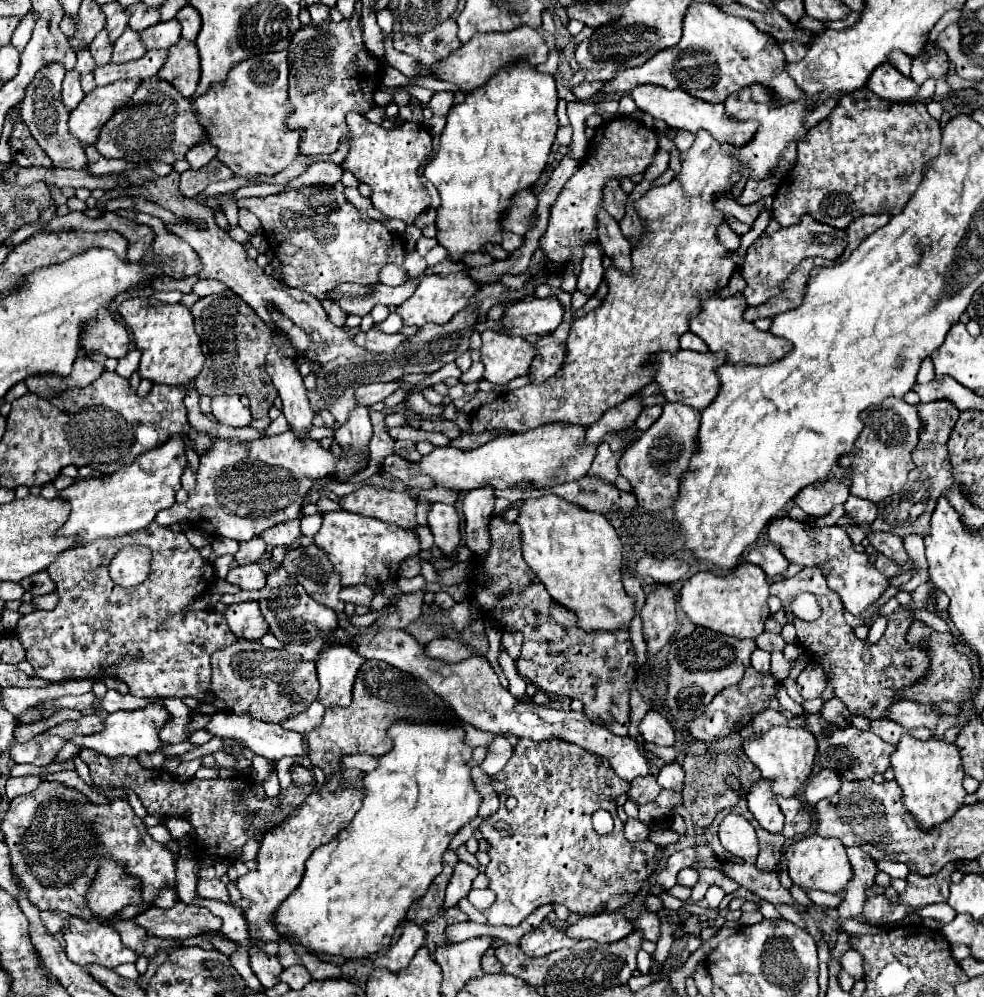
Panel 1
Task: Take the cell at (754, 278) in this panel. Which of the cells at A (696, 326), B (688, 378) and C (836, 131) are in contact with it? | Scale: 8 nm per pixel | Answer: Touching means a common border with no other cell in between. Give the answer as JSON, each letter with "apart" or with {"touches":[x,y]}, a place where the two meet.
{"A":{"touches":[745,298]},"B":"apart","C":{"touches":[816,221]}}

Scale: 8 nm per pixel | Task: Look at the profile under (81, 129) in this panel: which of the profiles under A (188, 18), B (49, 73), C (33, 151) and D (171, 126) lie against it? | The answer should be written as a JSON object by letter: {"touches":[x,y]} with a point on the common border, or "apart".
{"A":"apart","B":{"touches":[71,133]},"C":"apart","D":{"touches":[115,113]}}

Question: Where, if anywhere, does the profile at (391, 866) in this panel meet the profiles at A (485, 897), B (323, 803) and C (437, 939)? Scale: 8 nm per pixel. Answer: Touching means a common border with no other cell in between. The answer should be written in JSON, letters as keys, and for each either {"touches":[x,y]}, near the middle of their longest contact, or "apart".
{"A":"apart","B":{"touches":[308,859]},"C":{"touches":[429,885]}}

